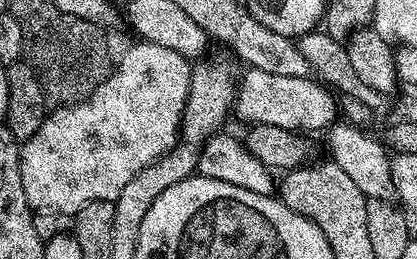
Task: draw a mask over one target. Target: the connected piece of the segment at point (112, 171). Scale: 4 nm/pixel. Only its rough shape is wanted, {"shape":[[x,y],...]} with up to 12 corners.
{"shape":[[145,41],[21,144],[24,197],[70,217],[180,142],[191,60]]}

